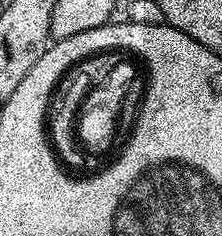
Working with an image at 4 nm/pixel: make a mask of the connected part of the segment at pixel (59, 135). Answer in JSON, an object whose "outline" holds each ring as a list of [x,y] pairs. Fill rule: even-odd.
{"outline":[[[98,46],[95,50],[86,50],[77,61],[70,63],[64,90],[54,85],[47,89],[39,130],[43,130],[43,146],[47,146],[51,162],[55,162],[55,170],[59,170],[67,182],[95,182],[95,178],[103,178],[103,174],[107,174],[111,166],[116,166],[123,159],[123,154],[127,154],[122,137],[95,134],[91,126],[84,128],[80,146],[67,142],[67,110],[84,110],[91,118],[103,118],[106,114],[115,118],[122,112],[123,106],[144,106],[147,98],[151,98],[151,77],[145,72],[149,67],[151,62],[147,62],[147,54],[143,54],[143,50],[135,50],[135,46]],[[127,66],[131,70],[138,68],[143,73],[139,74],[139,78],[135,74],[127,74]]]}

